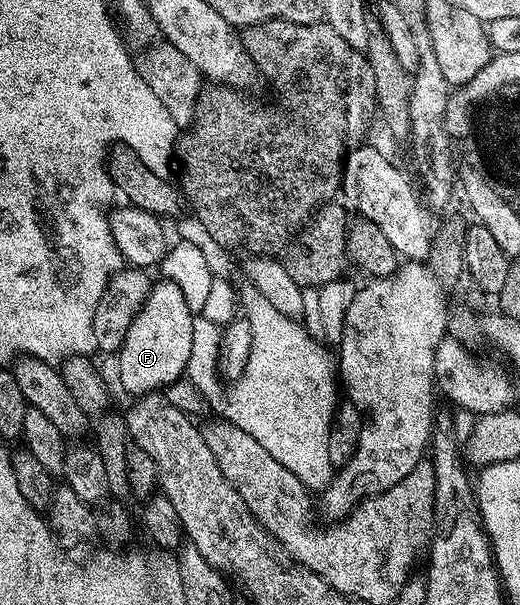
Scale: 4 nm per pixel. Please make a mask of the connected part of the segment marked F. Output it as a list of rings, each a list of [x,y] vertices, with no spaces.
[[[172,280],[155,282],[140,311],[131,322],[123,345],[117,352],[118,379],[123,389],[139,397],[167,387],[180,379],[188,368],[191,346],[194,343],[195,314],[186,304],[178,285]]]

